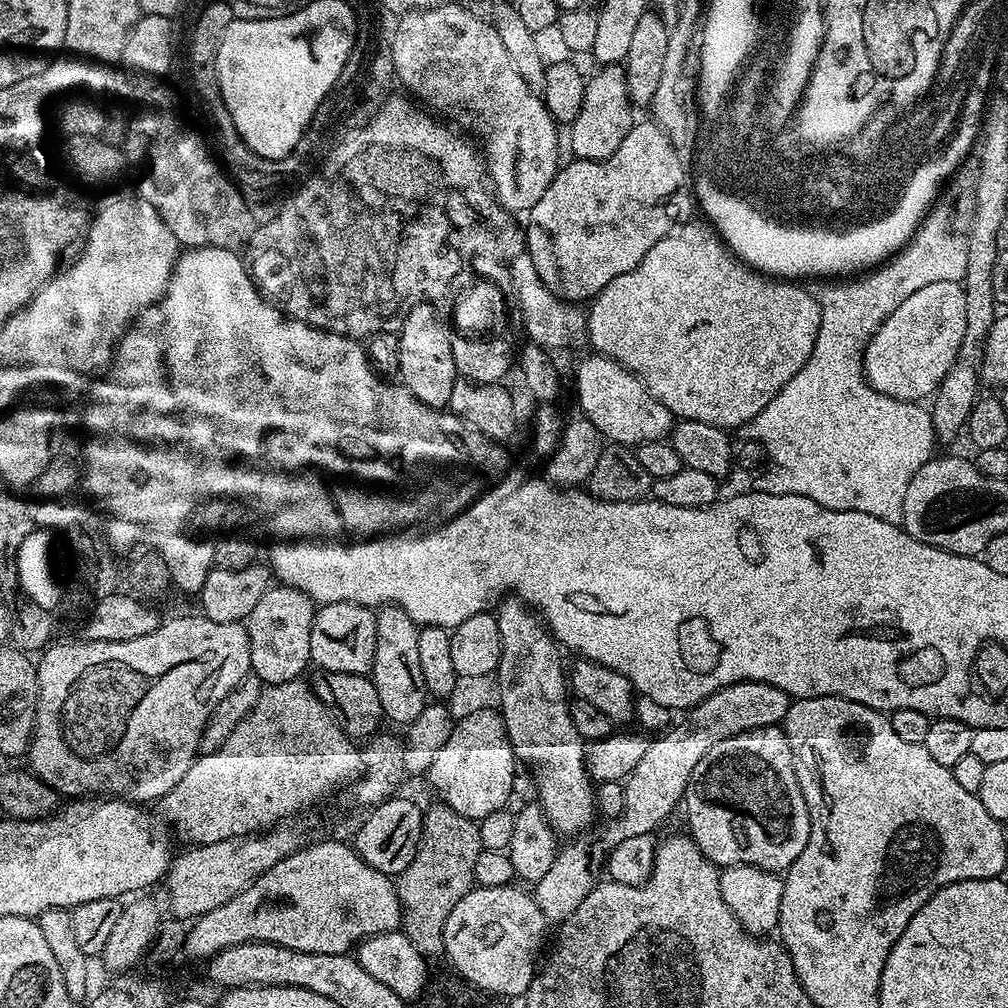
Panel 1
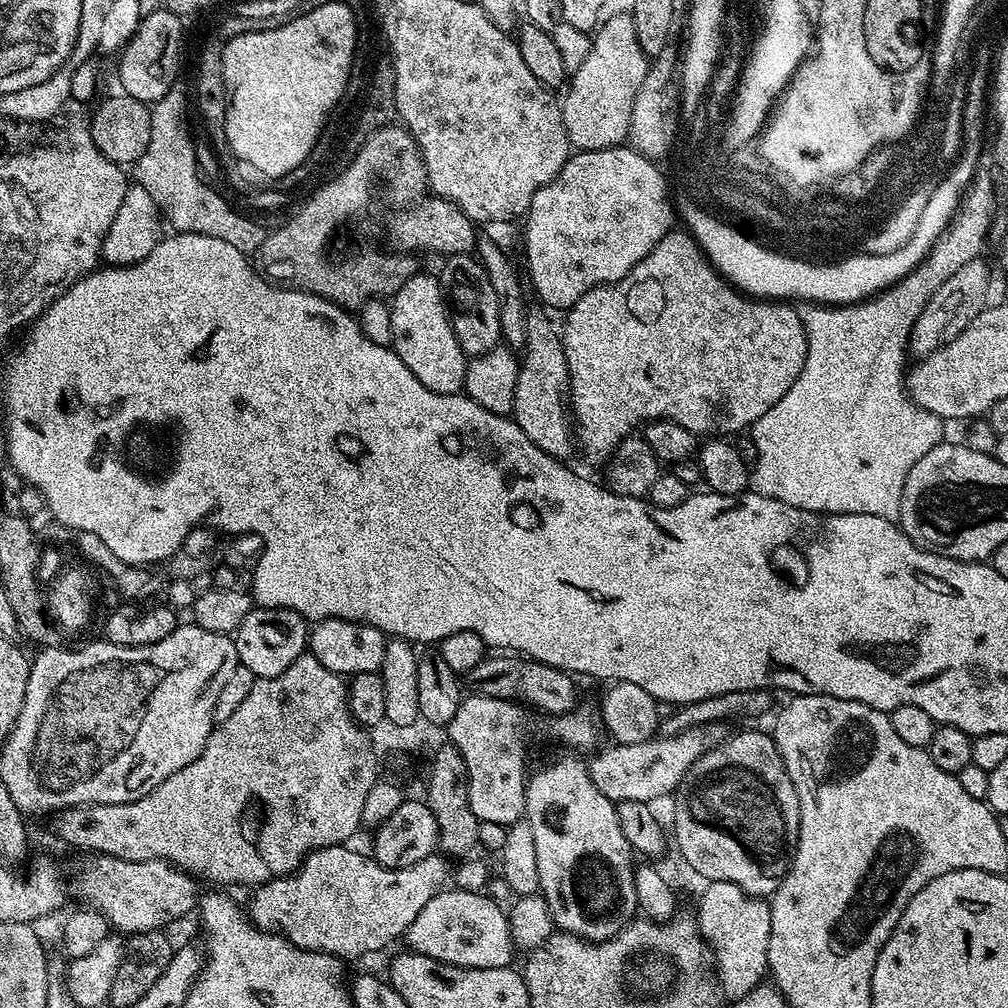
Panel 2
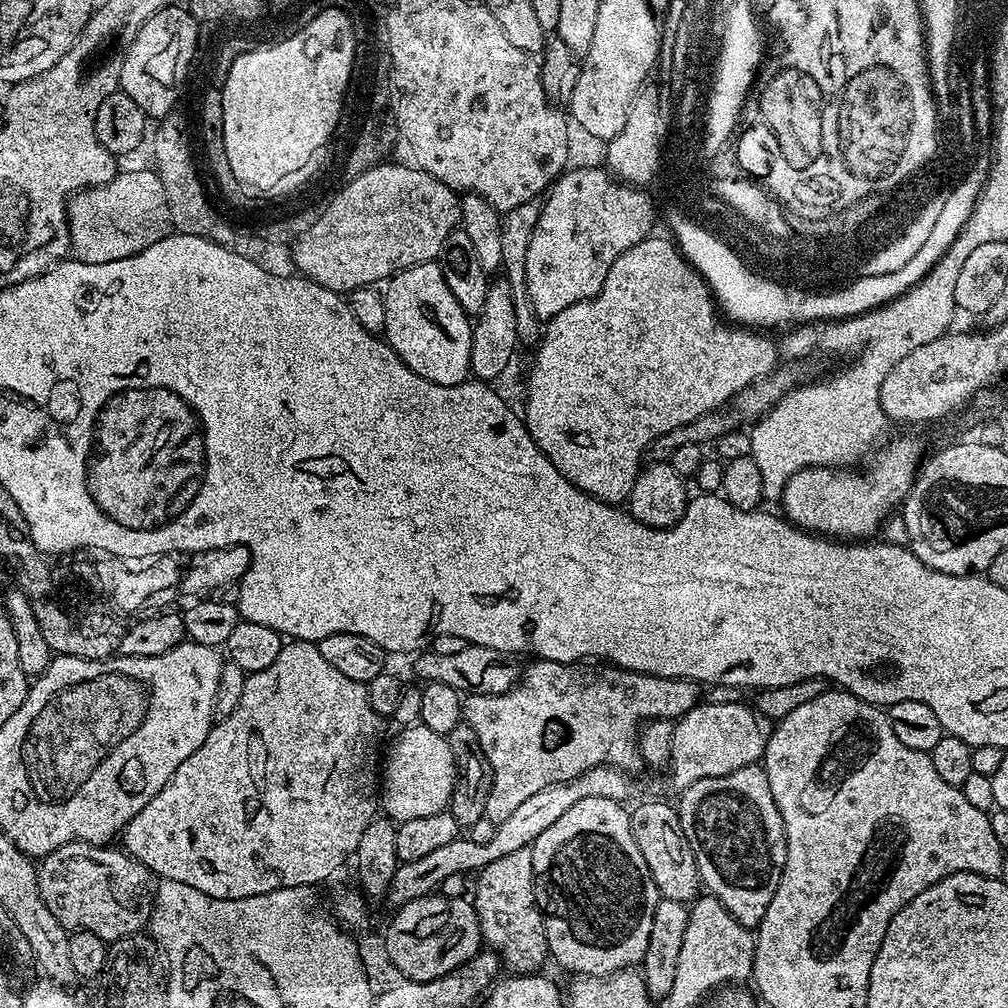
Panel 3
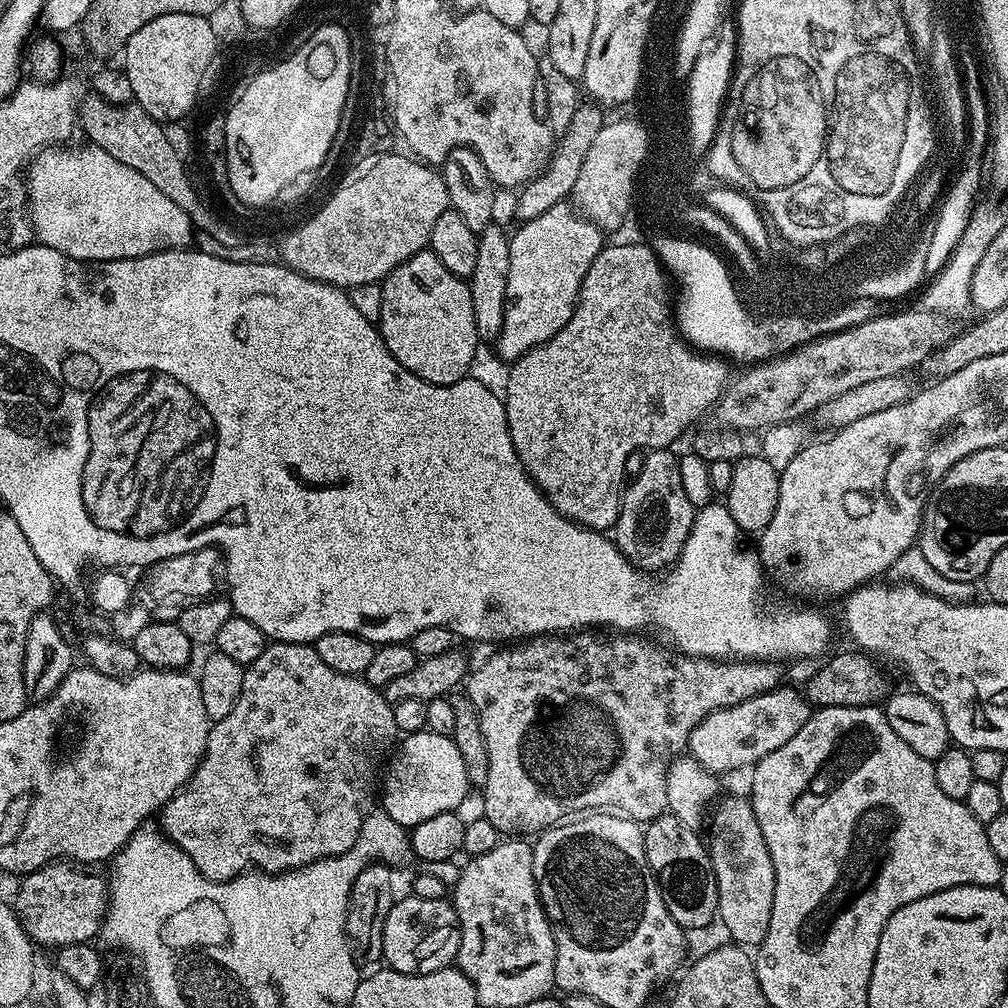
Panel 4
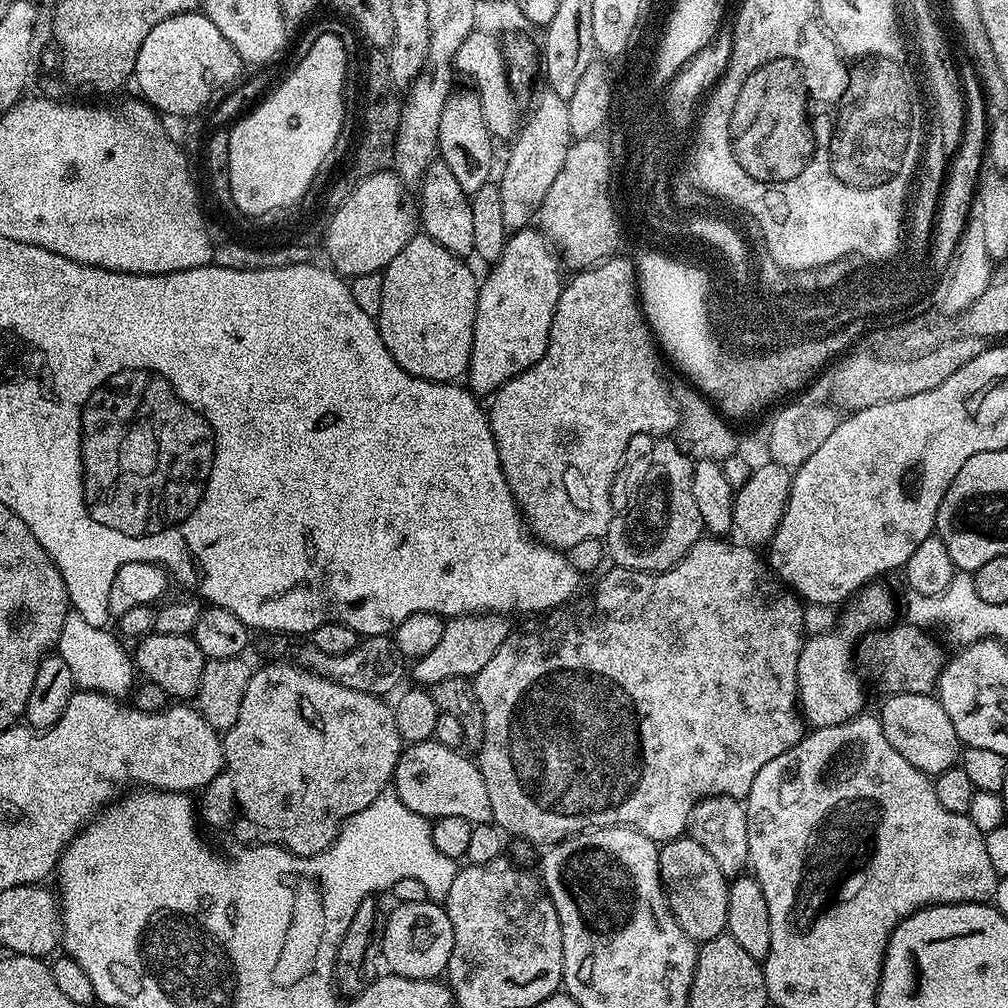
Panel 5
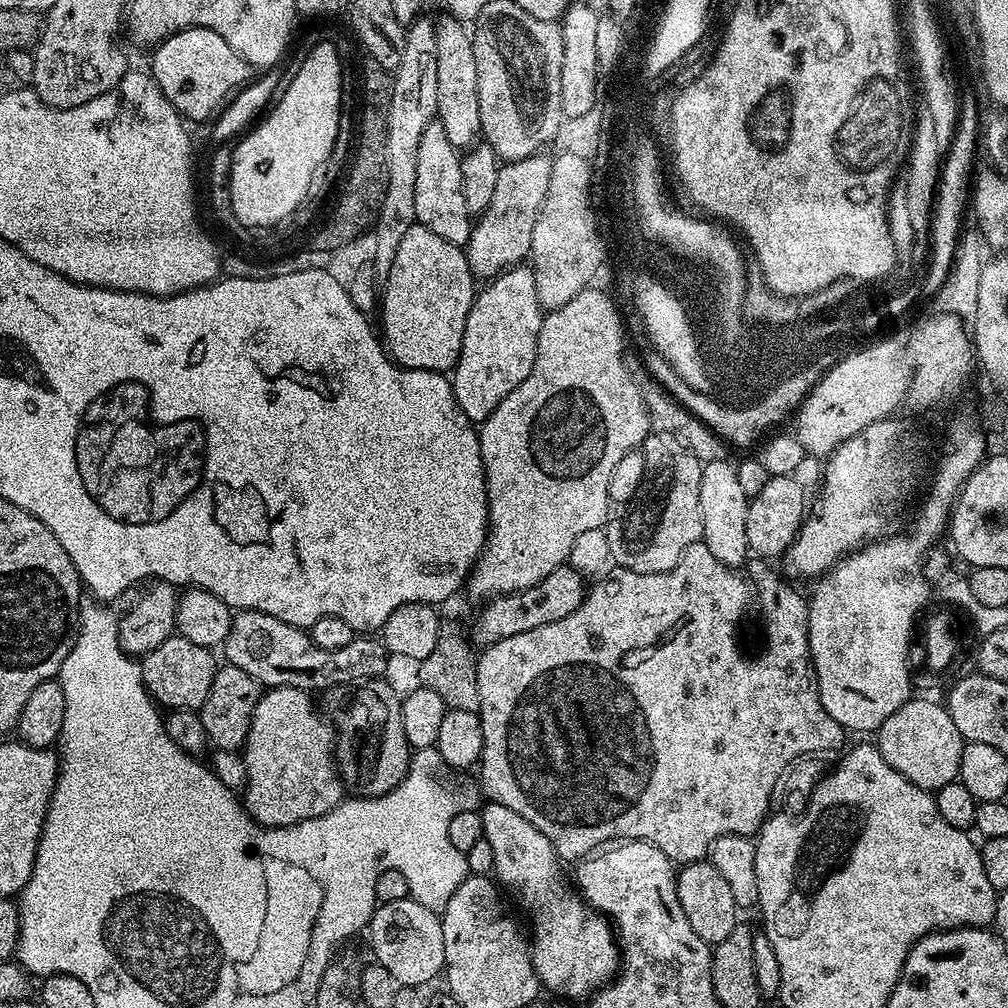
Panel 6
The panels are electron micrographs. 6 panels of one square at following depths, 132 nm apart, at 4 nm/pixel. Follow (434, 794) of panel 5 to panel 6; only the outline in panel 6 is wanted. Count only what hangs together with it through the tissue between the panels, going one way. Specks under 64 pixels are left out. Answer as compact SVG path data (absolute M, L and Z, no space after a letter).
M485 803L485 808L479 809L482 818L482 830L486 842L490 842L490 850L494 850L494 866L492 872L495 879L505 889L512 891L512 896L524 907L526 915L532 919L532 932L530 928L530 947L532 961L536 967L536 977L549 993L557 997L569 996L572 1000L583 1001L591 997L601 986L609 983L618 971L622 960L622 953L618 947L617 937L614 935L613 925L607 916L593 910L588 906L579 891L564 877L562 861L556 855L554 846L546 834L538 830L522 814L514 814L514 810L506 810L501 804Z

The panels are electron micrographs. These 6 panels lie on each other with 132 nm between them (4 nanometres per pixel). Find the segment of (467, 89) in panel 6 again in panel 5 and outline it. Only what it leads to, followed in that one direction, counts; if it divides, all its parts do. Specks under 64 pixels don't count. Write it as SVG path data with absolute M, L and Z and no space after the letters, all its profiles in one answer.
M453 91L446 106L442 106L442 122L438 122L438 149L439 159L446 166L450 166L450 174L454 174L458 186L469 194L482 190L492 179L492 143L494 137L486 126L486 118L482 114L480 97L475 91Z

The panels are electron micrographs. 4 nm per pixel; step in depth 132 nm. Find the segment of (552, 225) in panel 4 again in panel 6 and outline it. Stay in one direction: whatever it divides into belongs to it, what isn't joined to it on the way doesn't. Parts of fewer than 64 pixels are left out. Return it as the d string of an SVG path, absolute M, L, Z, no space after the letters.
M531 267L507 268L501 276L495 276L477 291L470 314L466 318L460 357L450 376L454 398L458 406L462 406L462 414L466 414L466 418L470 418L473 422L482 422L490 418L498 402L502 402L502 398L506 398L510 390L517 388L531 374L538 346L538 334L544 317L545 313L538 302L538 290Z

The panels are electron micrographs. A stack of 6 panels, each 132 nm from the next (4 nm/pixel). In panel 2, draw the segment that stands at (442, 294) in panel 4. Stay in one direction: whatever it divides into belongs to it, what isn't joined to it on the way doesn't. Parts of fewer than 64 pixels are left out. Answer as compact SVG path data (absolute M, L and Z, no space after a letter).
M435 275L412 276L391 297L392 325L394 338L392 348L410 366L410 374L438 394L457 394L464 387L466 374L466 357L458 338L452 329L452 316L444 305L445 289Z

